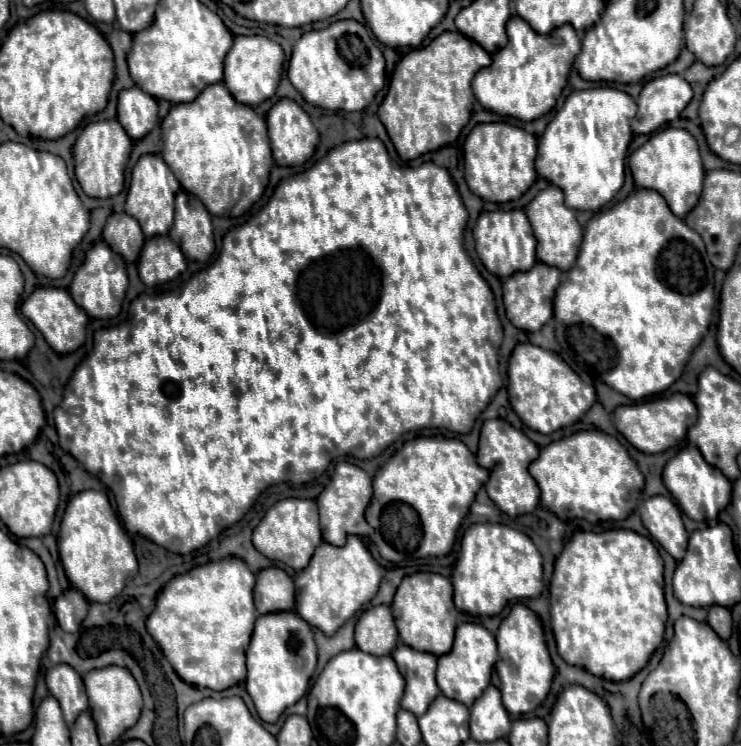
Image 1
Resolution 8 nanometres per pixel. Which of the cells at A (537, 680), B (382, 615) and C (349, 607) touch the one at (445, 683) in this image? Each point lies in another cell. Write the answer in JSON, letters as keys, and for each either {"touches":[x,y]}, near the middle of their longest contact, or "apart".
{"A":{"touches":[496,660]},"B":"apart","C":"apart"}

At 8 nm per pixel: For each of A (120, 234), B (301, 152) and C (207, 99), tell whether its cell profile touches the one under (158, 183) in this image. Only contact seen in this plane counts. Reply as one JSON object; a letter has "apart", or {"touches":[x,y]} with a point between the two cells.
{"A":{"touches":[136,221]},"B":"apart","C":{"touches":[171,171]}}

